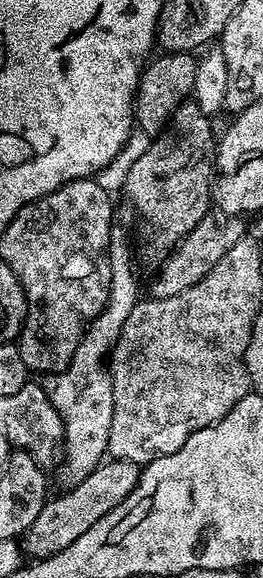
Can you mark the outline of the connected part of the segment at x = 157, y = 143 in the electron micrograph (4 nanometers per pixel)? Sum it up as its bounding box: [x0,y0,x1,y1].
[123,101,218,262]

